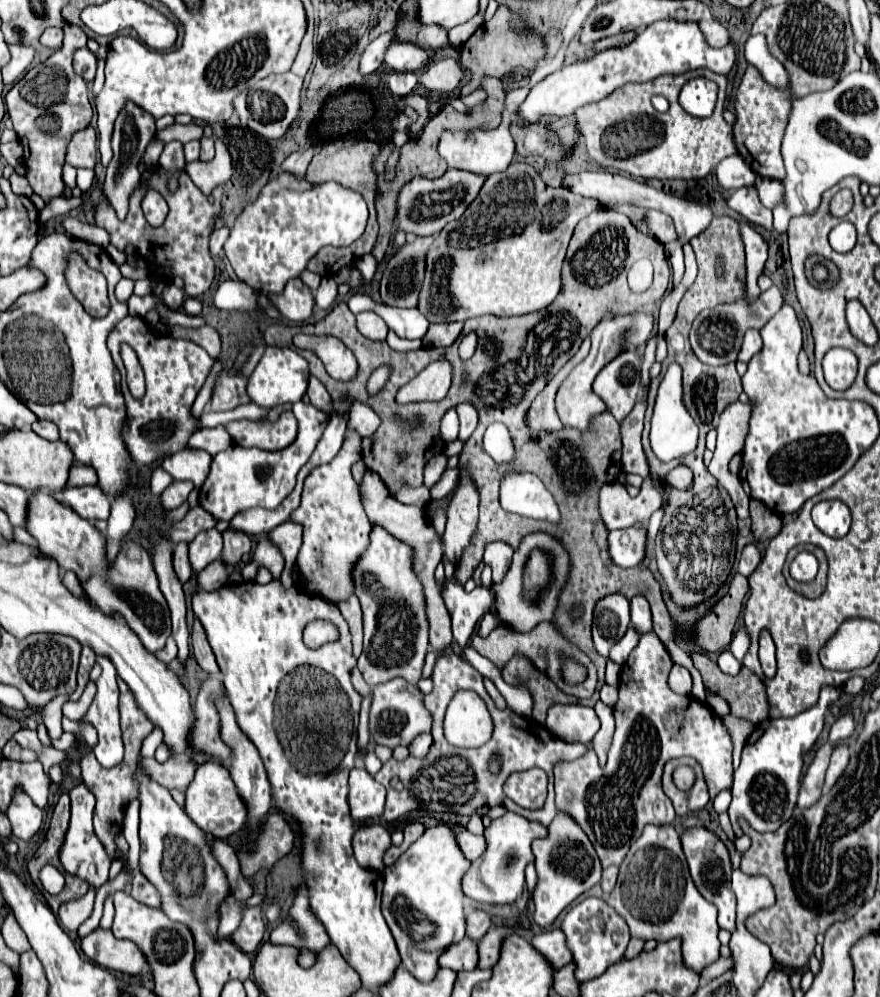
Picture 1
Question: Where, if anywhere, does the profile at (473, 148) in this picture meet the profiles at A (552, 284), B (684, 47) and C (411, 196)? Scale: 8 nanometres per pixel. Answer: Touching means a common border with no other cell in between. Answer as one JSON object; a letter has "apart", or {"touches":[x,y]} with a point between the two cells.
{"A":{"touches":[499,171]},"B":{"touches":[526,96]},"C":{"touches":[467,170]}}

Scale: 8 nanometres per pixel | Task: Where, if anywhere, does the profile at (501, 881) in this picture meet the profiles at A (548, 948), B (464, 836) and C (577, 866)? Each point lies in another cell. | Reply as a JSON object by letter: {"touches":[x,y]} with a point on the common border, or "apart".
{"A":"apart","B":{"touches":[485,849]},"C":{"touches":[533,839]}}

